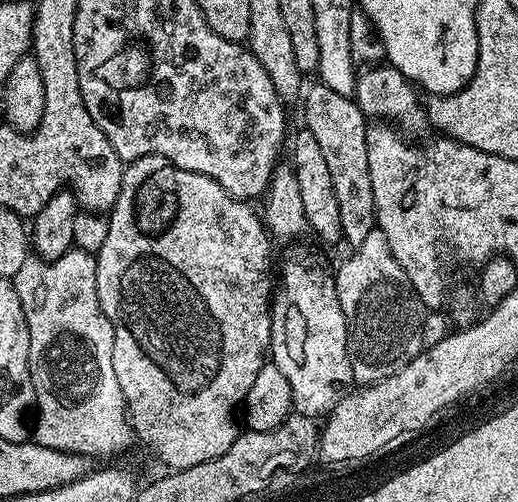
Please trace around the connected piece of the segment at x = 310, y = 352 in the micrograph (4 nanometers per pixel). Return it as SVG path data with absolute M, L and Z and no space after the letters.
M301 244L290 245L286 249L290 250L286 252L281 266L279 262L279 281L276 283L275 293L271 298L273 319L271 320L269 350L271 361L277 365L279 372L283 372L283 376L287 376L287 384L291 386L293 397L293 410L317 420L328 415L330 410L334 410L350 387L354 385L349 363L349 333L343 316L343 308L339 308L334 275L321 263L319 255L312 254L305 246L297 245Z

